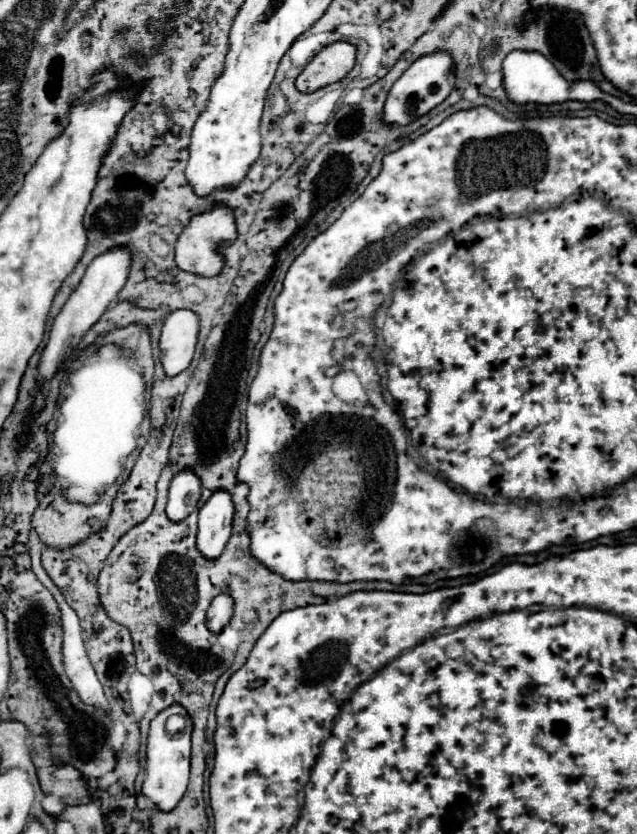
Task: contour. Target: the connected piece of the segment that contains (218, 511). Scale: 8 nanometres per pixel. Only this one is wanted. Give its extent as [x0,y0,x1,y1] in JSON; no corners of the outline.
[197,489,235,559]

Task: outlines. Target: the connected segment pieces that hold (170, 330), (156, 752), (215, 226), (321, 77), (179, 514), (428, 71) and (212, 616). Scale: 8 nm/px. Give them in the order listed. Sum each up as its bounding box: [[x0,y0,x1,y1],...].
[[159,309,199,377],[143,703,193,811],[175,205,237,277],[299,41,355,93],[167,467,201,521],[383,53,455,125],[207,591,233,633]]

